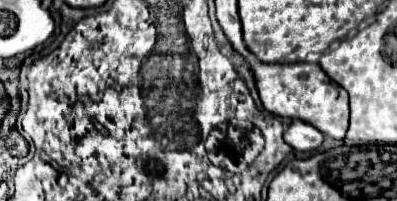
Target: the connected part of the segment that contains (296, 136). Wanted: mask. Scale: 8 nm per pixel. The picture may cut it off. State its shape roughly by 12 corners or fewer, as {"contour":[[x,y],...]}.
{"contour":[[293,120],[283,138],[293,150],[315,150],[323,134]]}

